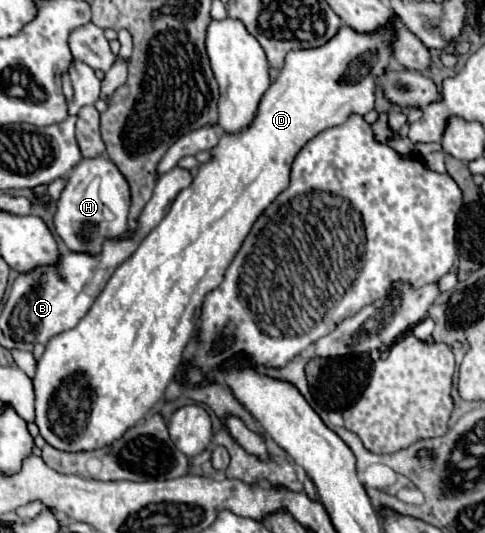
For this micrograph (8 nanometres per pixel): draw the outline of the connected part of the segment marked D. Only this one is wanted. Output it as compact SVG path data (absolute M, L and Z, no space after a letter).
M342 26L338 28L338 32L334 34L334 40L328 40L326 44L322 44L322 48L300 48L300 50L290 50L286 54L286 60L284 60L284 66L282 70L278 72L278 78L268 86L268 90L264 92L260 104L258 104L258 112L254 116L254 120L250 122L248 128L244 128L242 132L238 134L230 134L230 132L220 132L220 140L218 144L210 150L210 160L200 164L198 168L198 174L194 176L192 184L182 190L176 200L172 202L168 214L162 218L162 222L140 242L140 246L136 248L136 252L126 260L122 262L116 272L110 276L106 288L102 290L102 294L96 298L94 306L90 308L90 312L70 330L66 332L60 332L58 336L52 336L46 344L46 350L42 354L40 360L38 360L38 366L36 366L36 376L34 376L34 392L36 392L36 426L40 428L40 434L42 438L58 448L58 450L66 450L66 452L80 452L80 450L94 450L94 448L102 448L106 444L112 444L114 440L122 438L124 432L128 428L132 428L138 420L142 420L164 396L166 392L166 386L174 380L174 374L182 362L182 352L186 348L186 344L190 342L190 338L194 336L194 330L198 326L198 318L200 318L200 308L202 308L202 302L204 302L204 296L216 288L220 282L222 282L222 276L224 276L224 270L228 268L228 264L232 262L232 258L236 256L238 248L242 246L244 238L248 236L250 228L254 226L256 218L274 202L274 198L288 188L288 182L290 182L290 166L292 166L292 160L294 156L300 152L300 148L312 140L318 132L326 130L326 128L332 128L332 126L338 126L338 124L344 124L346 118L350 114L366 114L370 110L374 110L374 100L376 100L376 78L386 72L386 68L390 66L390 60L392 60L392 52L394 52L394 30L390 30L390 26L386 28L378 28L374 32L358 32L350 26Z

